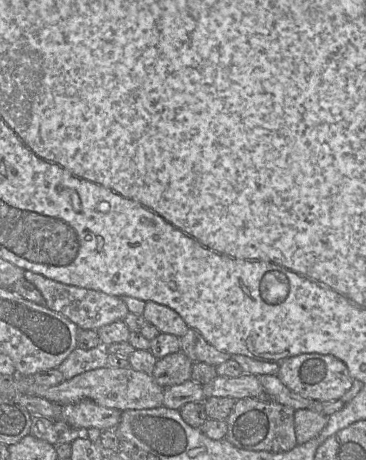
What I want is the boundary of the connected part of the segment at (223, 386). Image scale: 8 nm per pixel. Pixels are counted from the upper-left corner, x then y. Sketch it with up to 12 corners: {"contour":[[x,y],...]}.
{"contour":[[216,376],[203,385],[205,398],[239,400],[264,395],[257,376]]}

